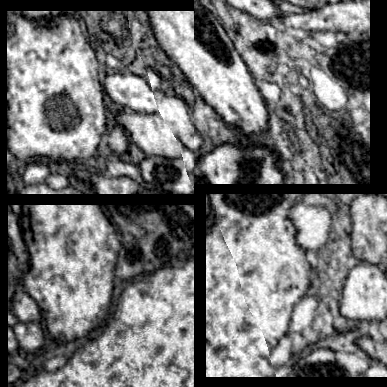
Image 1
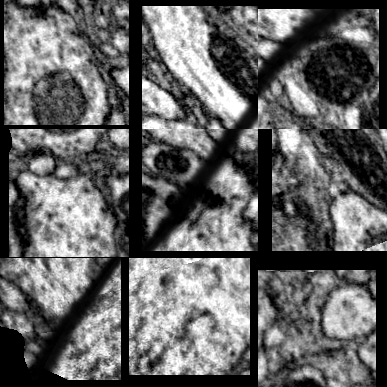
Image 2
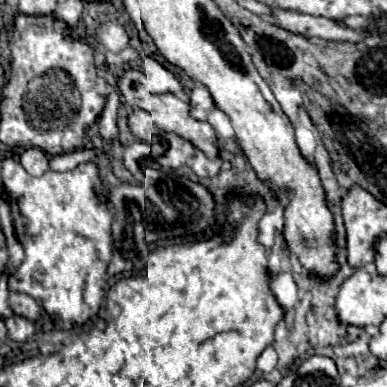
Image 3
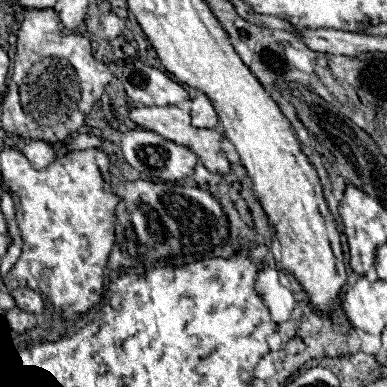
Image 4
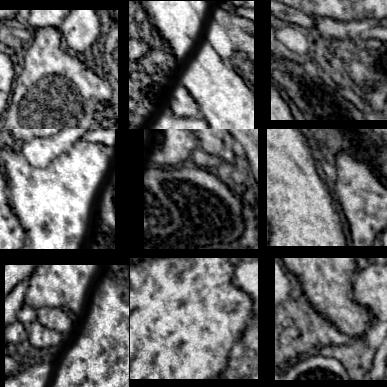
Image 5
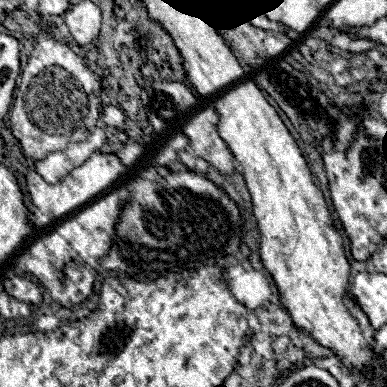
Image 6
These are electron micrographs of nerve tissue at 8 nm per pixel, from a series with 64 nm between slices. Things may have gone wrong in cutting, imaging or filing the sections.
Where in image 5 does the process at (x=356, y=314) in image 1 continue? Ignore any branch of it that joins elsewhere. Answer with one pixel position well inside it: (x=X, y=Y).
(x=383, y=289)

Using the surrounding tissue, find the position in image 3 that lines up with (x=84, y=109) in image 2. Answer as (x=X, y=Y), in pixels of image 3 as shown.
(x=77, y=108)

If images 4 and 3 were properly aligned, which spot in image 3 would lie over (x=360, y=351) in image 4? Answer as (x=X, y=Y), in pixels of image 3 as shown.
(x=360, y=341)

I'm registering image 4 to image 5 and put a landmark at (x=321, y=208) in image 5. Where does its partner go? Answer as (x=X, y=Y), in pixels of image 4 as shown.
(x=323, y=225)

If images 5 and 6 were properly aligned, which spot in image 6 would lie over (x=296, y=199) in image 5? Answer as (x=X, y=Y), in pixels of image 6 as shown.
(x=292, y=210)

